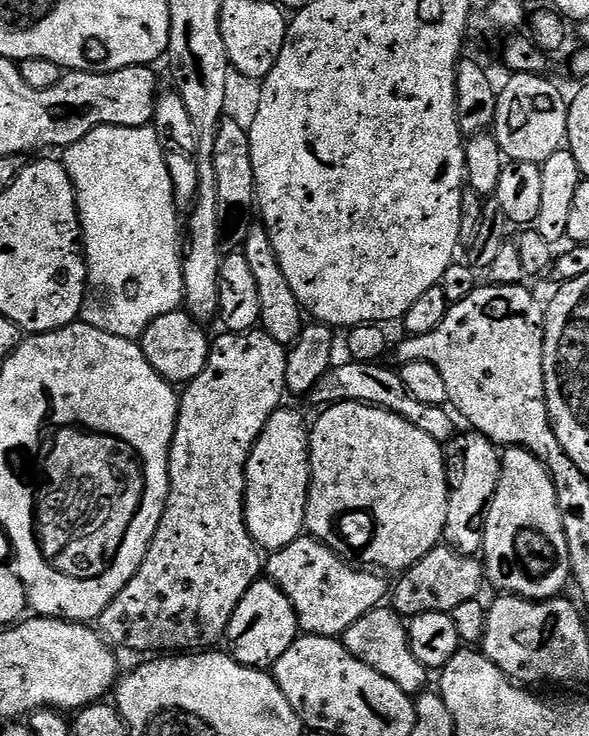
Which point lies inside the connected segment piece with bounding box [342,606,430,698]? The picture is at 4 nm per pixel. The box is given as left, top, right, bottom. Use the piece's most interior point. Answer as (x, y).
(380, 638)

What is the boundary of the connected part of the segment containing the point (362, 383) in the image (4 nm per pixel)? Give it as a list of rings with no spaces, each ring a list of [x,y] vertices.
[[[337,363],[335,367],[329,370],[329,372],[316,383],[316,387],[312,389],[310,400],[313,400],[316,404],[320,404],[319,406],[345,404],[345,402],[349,400],[355,404],[371,404],[378,408],[384,408],[387,412],[397,412],[402,418],[406,418],[411,424],[418,426],[418,430],[423,430],[425,434],[430,434],[430,438],[434,438],[441,446],[447,445],[448,441],[457,435],[457,421],[447,407],[423,404],[412,396],[409,396],[403,387],[398,386],[397,373],[395,371],[391,372],[388,368],[383,368],[385,366],[383,363],[347,363],[348,364]]]

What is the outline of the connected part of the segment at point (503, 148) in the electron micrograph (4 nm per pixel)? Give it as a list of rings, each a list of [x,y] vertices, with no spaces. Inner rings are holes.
[[[517,72],[507,77],[508,85],[499,89],[496,98],[494,135],[500,151],[508,160],[547,165],[547,160],[559,148],[565,147],[568,139],[569,101],[543,75]]]

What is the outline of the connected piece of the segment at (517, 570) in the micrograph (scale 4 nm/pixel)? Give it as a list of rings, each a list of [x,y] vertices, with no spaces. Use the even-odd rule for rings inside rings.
[[[525,448],[503,449],[500,457],[500,477],[496,492],[488,504],[482,521],[484,546],[482,563],[489,585],[493,584],[500,594],[521,596],[524,600],[551,600],[572,580],[570,550],[566,546],[566,530],[562,526],[562,510],[558,502],[556,487],[546,466]]]

